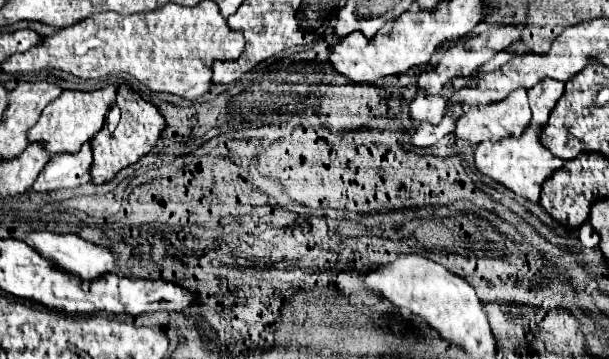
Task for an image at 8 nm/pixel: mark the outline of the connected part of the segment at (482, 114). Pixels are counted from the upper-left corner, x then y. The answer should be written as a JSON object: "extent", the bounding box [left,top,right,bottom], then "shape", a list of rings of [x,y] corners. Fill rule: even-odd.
{"extent":[455,88,531,146],"shape":[[[517,88],[517,92],[511,92],[505,100],[499,104],[481,104],[481,106],[469,106],[463,116],[457,120],[455,134],[463,140],[467,140],[471,146],[477,146],[483,140],[501,140],[503,136],[521,136],[525,126],[531,120],[531,108],[525,88]]]}

